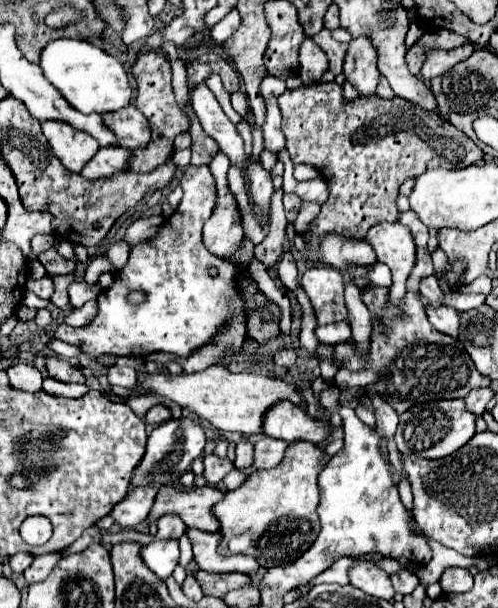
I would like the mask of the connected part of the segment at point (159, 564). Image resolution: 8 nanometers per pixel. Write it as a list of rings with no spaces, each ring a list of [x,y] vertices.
[[[163,539],[143,547],[143,561],[161,579],[167,579],[179,563],[179,541]]]

